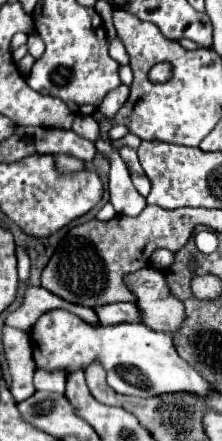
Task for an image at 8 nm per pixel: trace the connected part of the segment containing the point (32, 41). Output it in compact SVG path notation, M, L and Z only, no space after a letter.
M31 32L31 34L29 34L27 46L29 46L29 54L31 54L31 56L39 58L39 56L43 54L43 40L39 38L39 34L37 34L37 32Z

